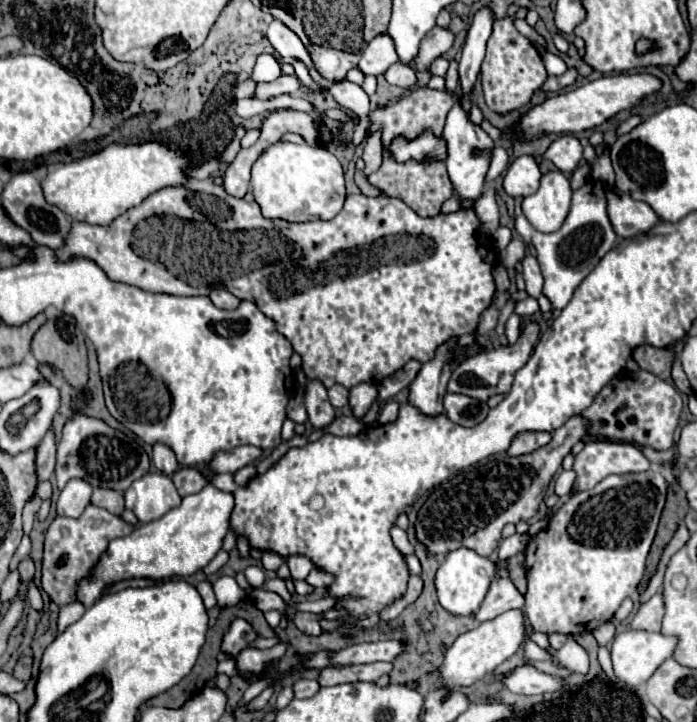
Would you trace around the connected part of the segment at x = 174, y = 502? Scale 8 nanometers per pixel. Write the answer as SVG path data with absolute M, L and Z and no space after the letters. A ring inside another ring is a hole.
M145 474L125 490L125 508L133 510L141 524L161 518L179 504L181 496L165 474Z

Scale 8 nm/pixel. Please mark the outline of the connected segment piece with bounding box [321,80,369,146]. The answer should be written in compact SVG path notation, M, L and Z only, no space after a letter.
M341 80L341 82L333 82L325 88L321 88L323 96L331 96L339 106L351 110L355 116L359 116L359 124L355 126L351 144L359 146L365 138L367 132L367 114L369 114L369 96L363 92L361 86Z

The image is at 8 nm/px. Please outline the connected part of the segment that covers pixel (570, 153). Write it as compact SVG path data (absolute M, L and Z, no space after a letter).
M565 134L549 146L549 150L545 152L543 158L551 160L561 172L571 172L577 168L579 160L583 158L583 146L579 144L579 140L575 136Z

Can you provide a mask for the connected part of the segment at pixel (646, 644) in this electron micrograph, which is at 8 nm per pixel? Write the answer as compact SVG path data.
M619 632L611 644L613 672L625 684L643 684L651 678L663 660L673 656L675 644L677 638L663 636L659 632Z

